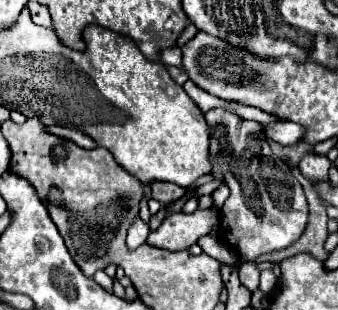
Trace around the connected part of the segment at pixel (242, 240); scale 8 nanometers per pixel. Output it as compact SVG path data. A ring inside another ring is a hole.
M228 107L210 109L204 113L204 119L210 131L210 157L220 165L224 181L230 187L230 197L220 209L222 231L238 249L240 257L248 259L248 263L240 267L240 283L250 291L256 291L260 273L254 259L294 243L304 233L310 217L308 201L298 177L290 173L290 167L284 161L278 161L272 155L262 123L246 121Z

